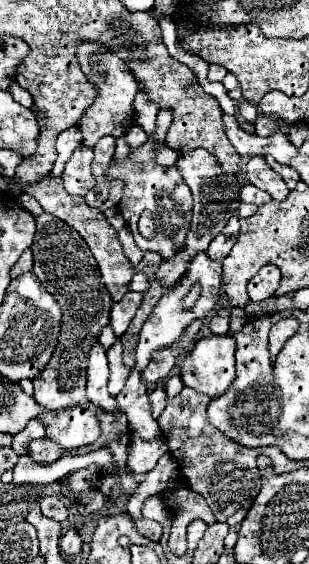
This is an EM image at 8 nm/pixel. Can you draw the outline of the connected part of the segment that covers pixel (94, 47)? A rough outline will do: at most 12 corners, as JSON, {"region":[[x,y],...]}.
{"region":[[83,41],[77,61],[97,99],[79,119],[83,145],[123,137],[137,81],[115,53]]}

